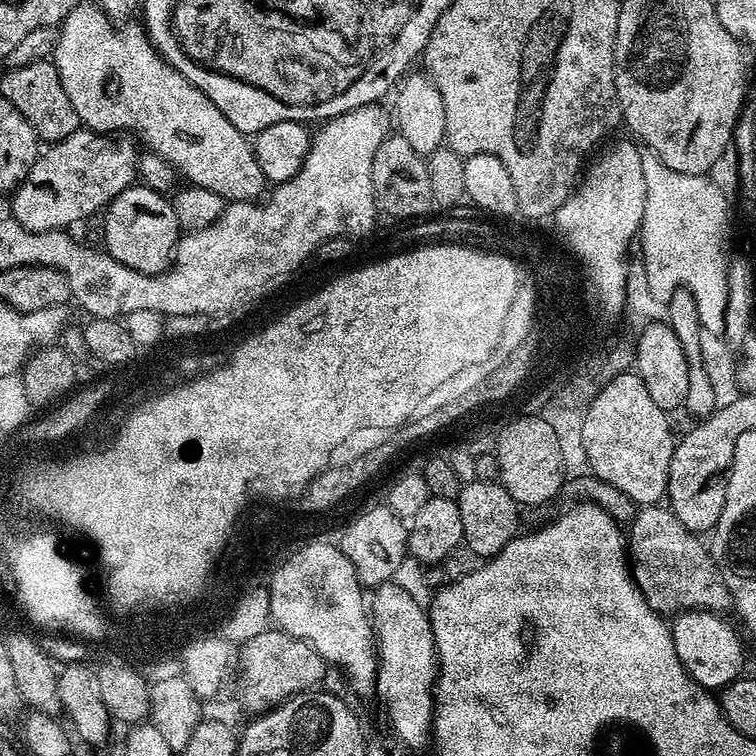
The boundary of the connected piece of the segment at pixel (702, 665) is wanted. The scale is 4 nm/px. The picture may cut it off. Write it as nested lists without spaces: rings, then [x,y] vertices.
[[[693,610],[690,612],[681,612],[675,617],[676,621],[671,621],[672,641],[674,650],[678,650],[678,658],[682,666],[703,688],[709,690],[723,690],[728,684],[733,684],[735,680],[741,679],[744,668],[744,644],[740,641],[740,636],[724,621],[723,615],[715,612],[706,612],[703,610]]]

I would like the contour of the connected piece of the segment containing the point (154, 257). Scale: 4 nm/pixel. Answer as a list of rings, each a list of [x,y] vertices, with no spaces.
[[[147,186],[127,188],[108,203],[107,208],[103,209],[103,216],[103,251],[122,262],[122,266],[130,266],[130,270],[138,270],[147,276],[159,276],[172,265],[176,241],[180,239],[182,230],[172,209],[172,201],[165,193]]]

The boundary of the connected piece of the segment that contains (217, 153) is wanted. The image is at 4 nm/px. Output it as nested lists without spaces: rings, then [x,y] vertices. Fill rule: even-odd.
[[[78,2],[58,25],[54,63],[62,90],[66,90],[70,106],[74,106],[81,125],[85,129],[105,134],[131,134],[141,145],[145,144],[144,148],[149,153],[162,157],[183,179],[185,176],[188,184],[214,190],[214,194],[218,194],[225,202],[259,201],[265,195],[266,181],[252,153],[249,137],[239,132],[230,118],[226,118],[226,114],[222,114],[222,110],[218,110],[218,106],[214,106],[214,102],[210,102],[210,98],[198,90],[198,86],[178,74],[172,64],[166,63],[143,27],[139,23],[132,23],[117,26],[99,3]]]

